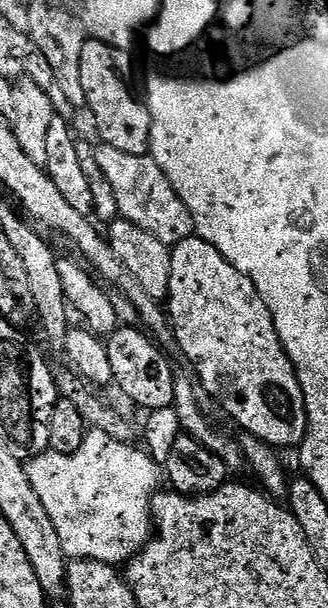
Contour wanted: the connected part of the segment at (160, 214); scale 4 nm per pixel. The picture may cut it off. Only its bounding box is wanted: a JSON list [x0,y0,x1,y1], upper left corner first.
[96,143,194,246]

